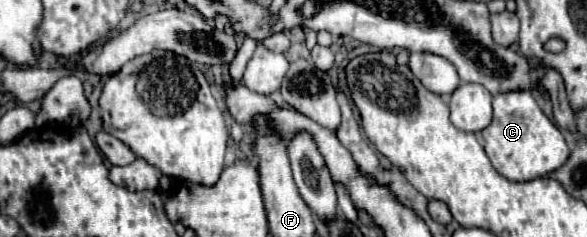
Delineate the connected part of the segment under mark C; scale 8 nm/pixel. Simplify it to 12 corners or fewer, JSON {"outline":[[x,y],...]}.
{"outline":[[530,92],[492,100],[480,134],[514,182],[560,168],[570,150]]}

